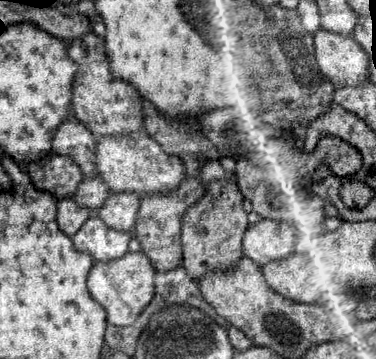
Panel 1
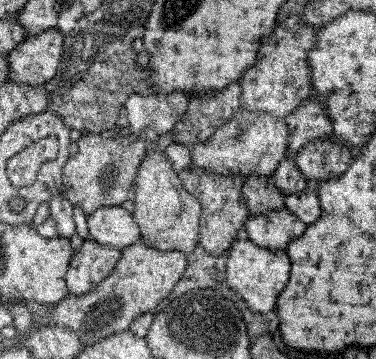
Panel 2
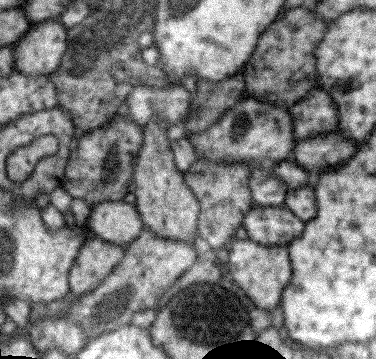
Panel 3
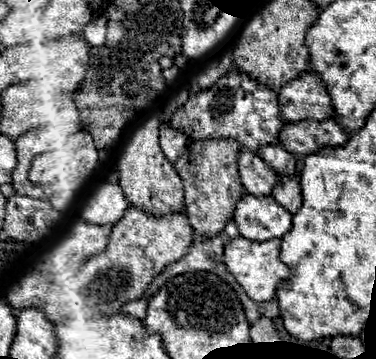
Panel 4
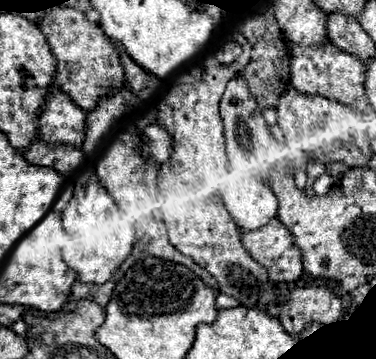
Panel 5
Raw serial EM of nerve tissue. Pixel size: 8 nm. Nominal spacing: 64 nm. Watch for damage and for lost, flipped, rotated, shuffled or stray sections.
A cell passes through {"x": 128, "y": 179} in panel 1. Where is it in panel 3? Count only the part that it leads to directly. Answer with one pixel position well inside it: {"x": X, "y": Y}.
{"x": 257, "y": 132}

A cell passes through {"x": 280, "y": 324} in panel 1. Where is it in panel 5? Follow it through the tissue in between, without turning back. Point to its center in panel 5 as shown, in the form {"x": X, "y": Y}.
{"x": 206, "y": 233}

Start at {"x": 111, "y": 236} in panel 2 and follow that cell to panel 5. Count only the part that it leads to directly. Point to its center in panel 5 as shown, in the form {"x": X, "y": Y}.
{"x": 249, "y": 203}

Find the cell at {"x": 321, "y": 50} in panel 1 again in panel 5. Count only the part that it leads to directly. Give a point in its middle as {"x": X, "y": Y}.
{"x": 301, "y": 21}

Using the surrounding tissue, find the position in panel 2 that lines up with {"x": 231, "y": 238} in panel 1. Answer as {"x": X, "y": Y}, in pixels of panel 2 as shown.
{"x": 147, "y": 229}

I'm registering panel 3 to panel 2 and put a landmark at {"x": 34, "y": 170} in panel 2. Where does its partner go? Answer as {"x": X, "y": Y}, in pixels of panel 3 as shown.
{"x": 34, "y": 170}

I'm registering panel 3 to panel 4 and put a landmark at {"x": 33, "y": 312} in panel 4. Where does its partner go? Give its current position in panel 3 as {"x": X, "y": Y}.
{"x": 58, "y": 343}

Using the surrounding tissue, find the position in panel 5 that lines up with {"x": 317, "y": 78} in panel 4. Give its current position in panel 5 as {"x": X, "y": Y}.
{"x": 56, "y": 106}

